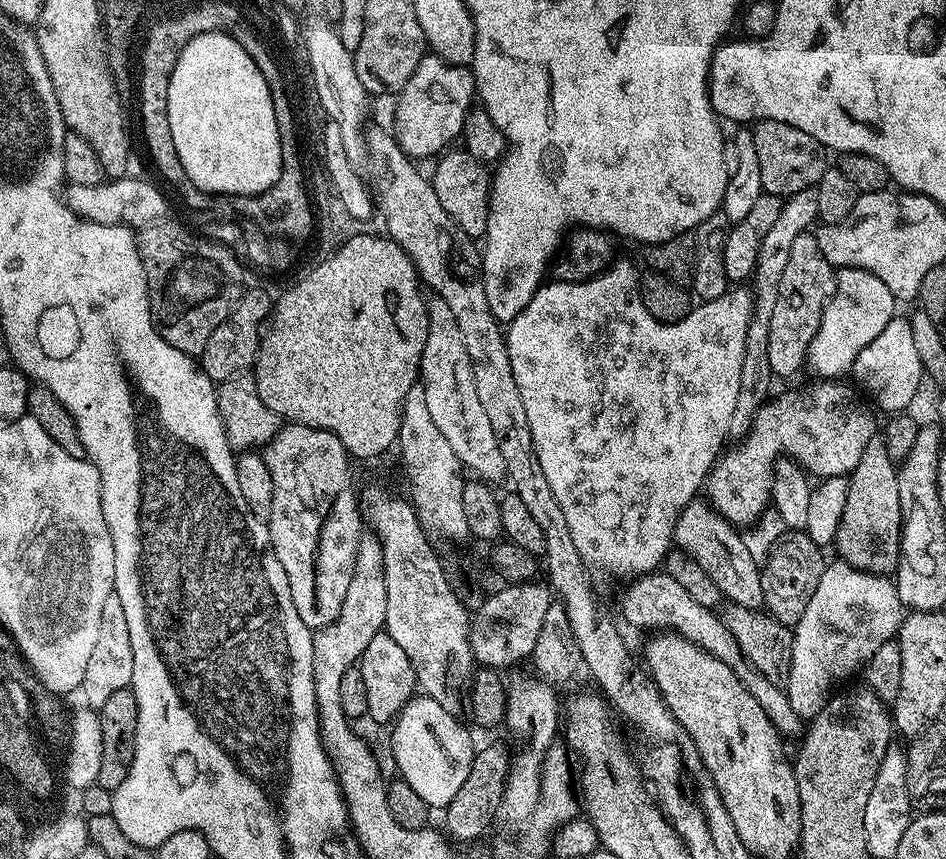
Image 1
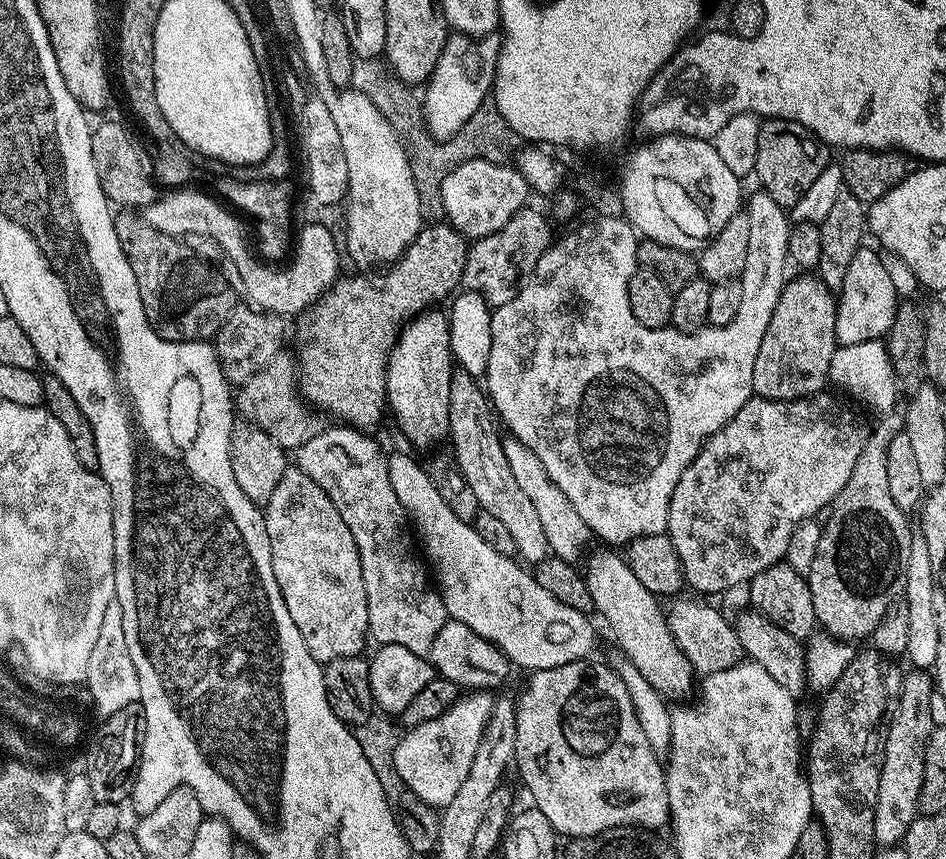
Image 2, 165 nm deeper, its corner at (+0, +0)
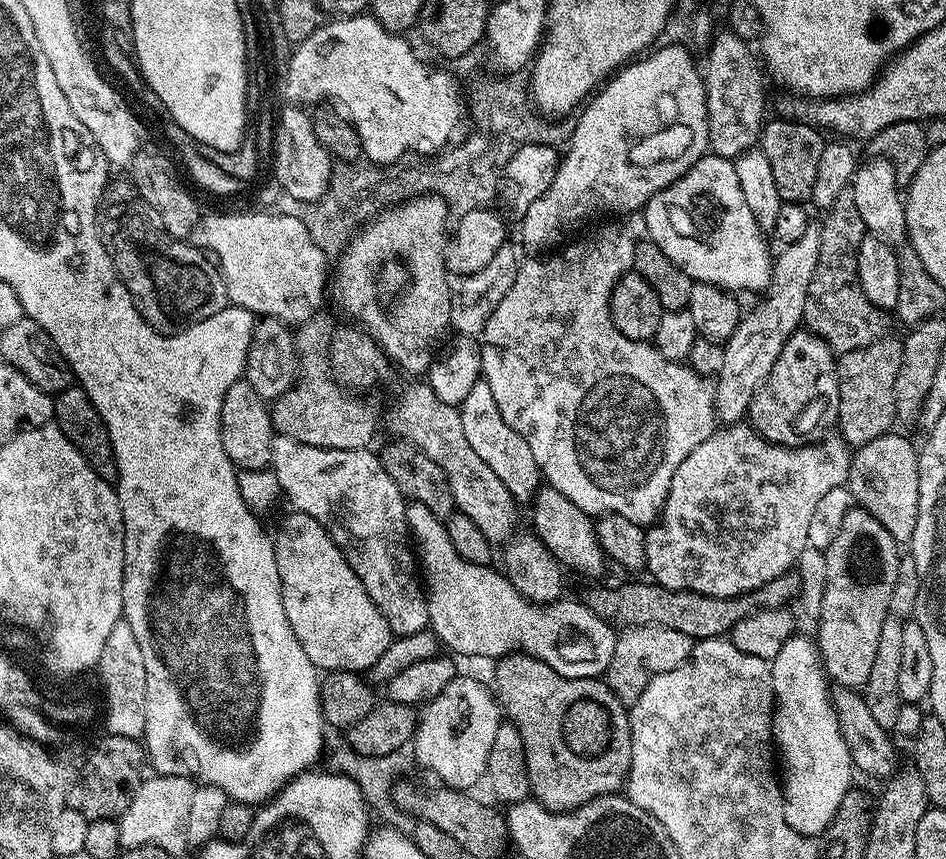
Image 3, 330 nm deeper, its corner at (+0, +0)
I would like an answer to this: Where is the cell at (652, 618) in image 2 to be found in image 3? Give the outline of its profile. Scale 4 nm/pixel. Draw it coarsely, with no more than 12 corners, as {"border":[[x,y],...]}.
{"border":[[544,486],[531,531],[565,569],[600,576],[593,517]]}

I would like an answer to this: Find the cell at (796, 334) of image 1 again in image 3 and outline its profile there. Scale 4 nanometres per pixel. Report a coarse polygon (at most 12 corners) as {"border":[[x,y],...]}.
{"border":[[797,330],[748,407],[772,444],[799,448],[833,411],[836,362]]}

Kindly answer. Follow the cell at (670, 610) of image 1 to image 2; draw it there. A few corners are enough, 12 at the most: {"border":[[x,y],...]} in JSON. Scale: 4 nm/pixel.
{"border":[[517,436],[502,441],[519,488],[534,502],[549,553],[579,561],[590,541],[570,498]]}

